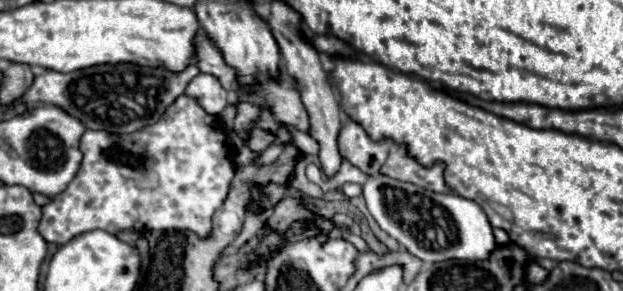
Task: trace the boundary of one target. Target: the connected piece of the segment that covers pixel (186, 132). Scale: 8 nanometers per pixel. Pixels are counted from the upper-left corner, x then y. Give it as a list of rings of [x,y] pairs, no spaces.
[[[179,96],[177,102],[165,112],[165,116],[157,124],[131,134],[129,140],[131,142],[123,144],[121,148],[119,138],[113,138],[103,130],[85,130],[79,142],[83,160],[73,182],[61,196],[51,198],[49,204],[41,206],[39,232],[45,242],[61,246],[67,244],[71,238],[97,228],[111,234],[119,234],[121,230],[131,228],[137,232],[191,230],[199,236],[207,236],[211,232],[211,216],[225,200],[233,176],[233,156],[227,148],[219,120],[215,116],[209,116],[193,98]]]

